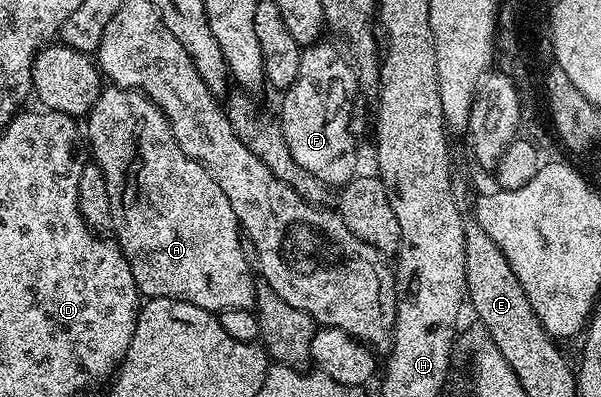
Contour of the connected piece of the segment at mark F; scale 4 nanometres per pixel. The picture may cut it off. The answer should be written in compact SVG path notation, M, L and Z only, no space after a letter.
M318 41L302 50L299 61L299 77L295 77L293 84L280 96L279 122L283 137L291 149L291 157L295 157L295 161L299 161L299 165L303 165L303 169L307 169L307 173L313 173L315 177L319 177L319 181L328 183L330 188L340 189L359 171L356 147L358 144L348 129L350 108L355 100L353 90L358 90L359 80L346 52L336 42L334 42L335 44L325 42Z

